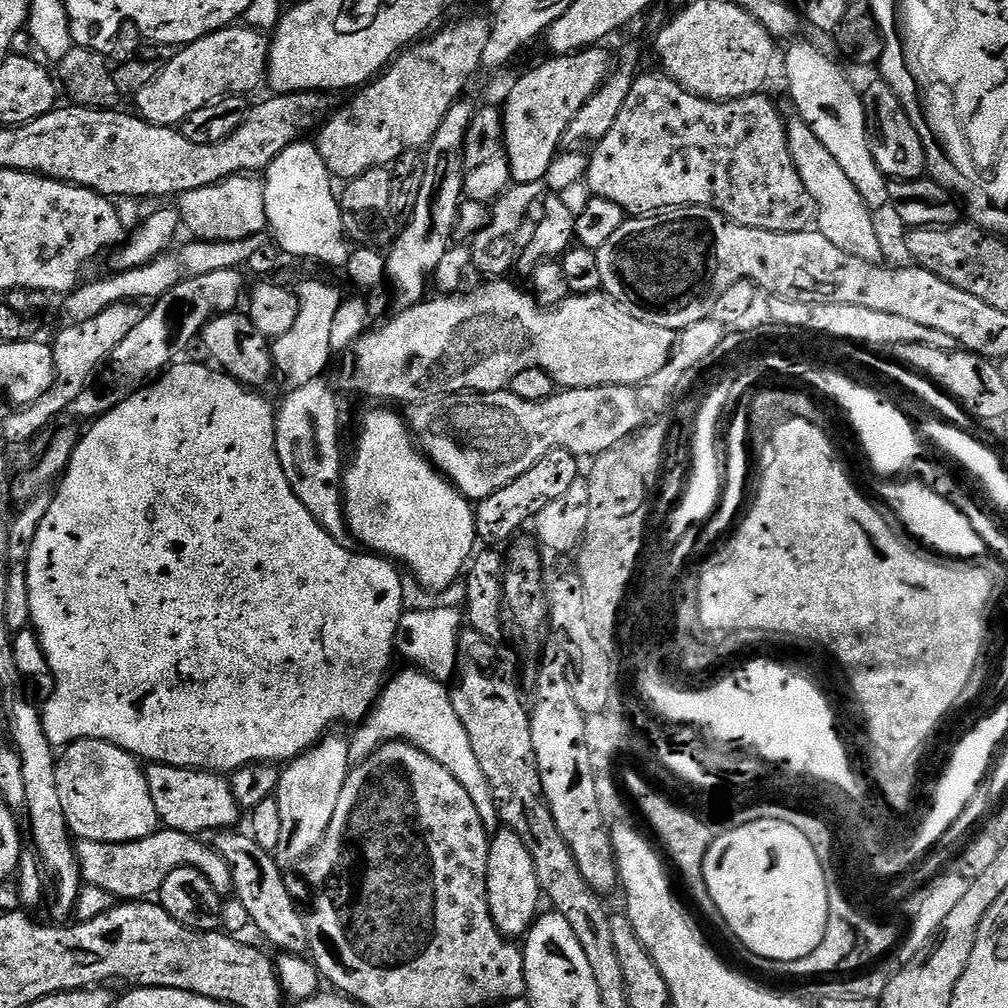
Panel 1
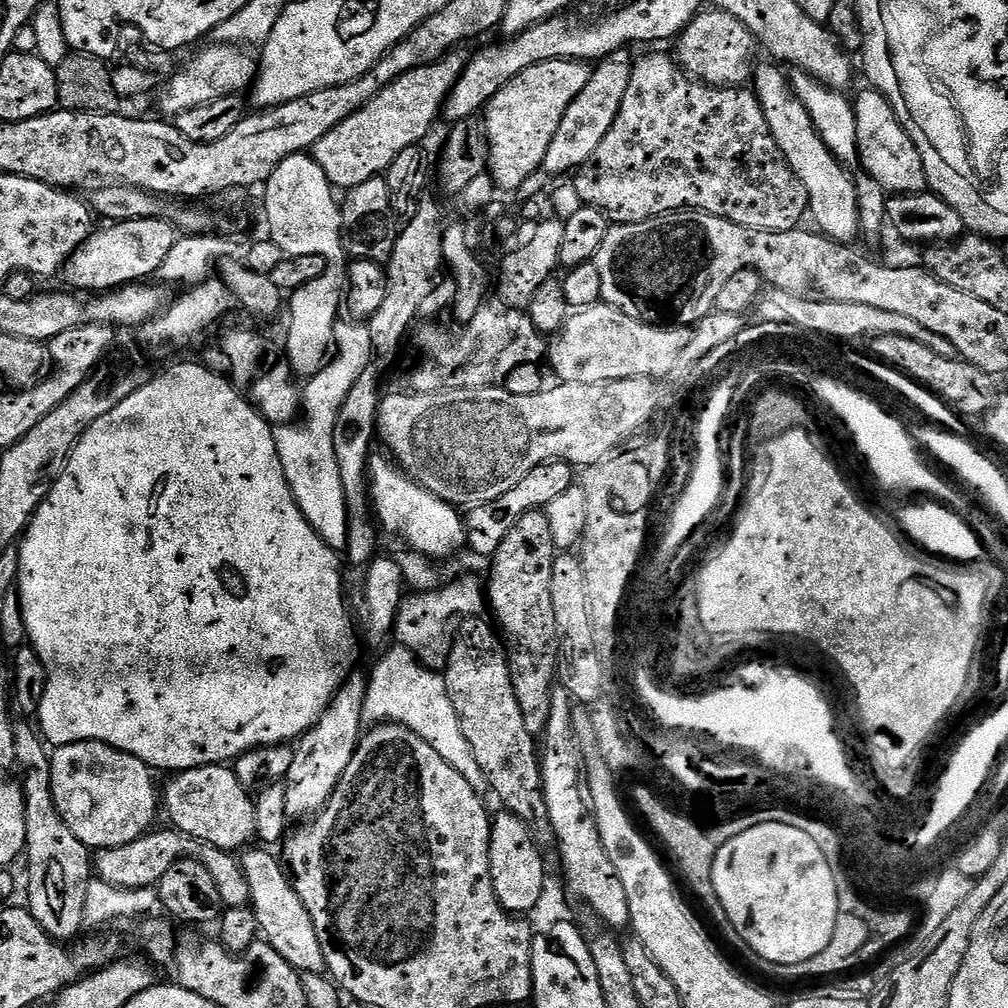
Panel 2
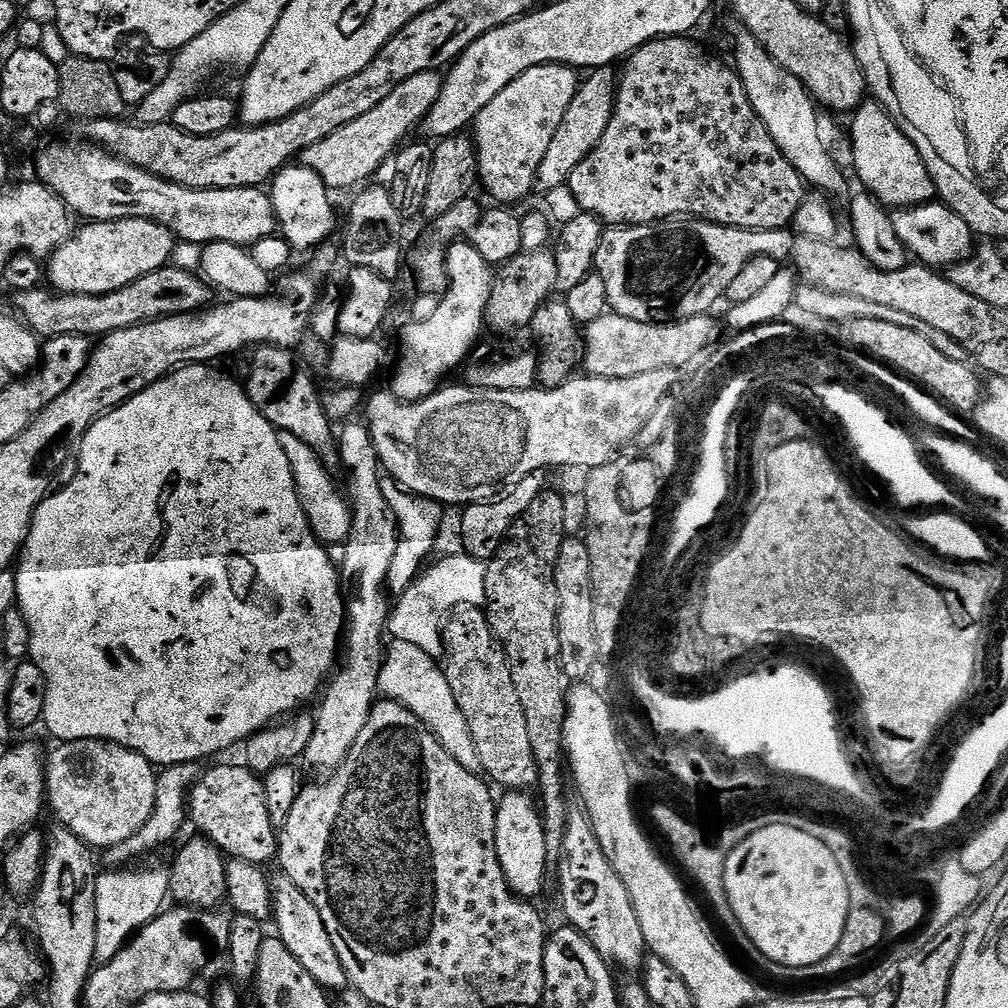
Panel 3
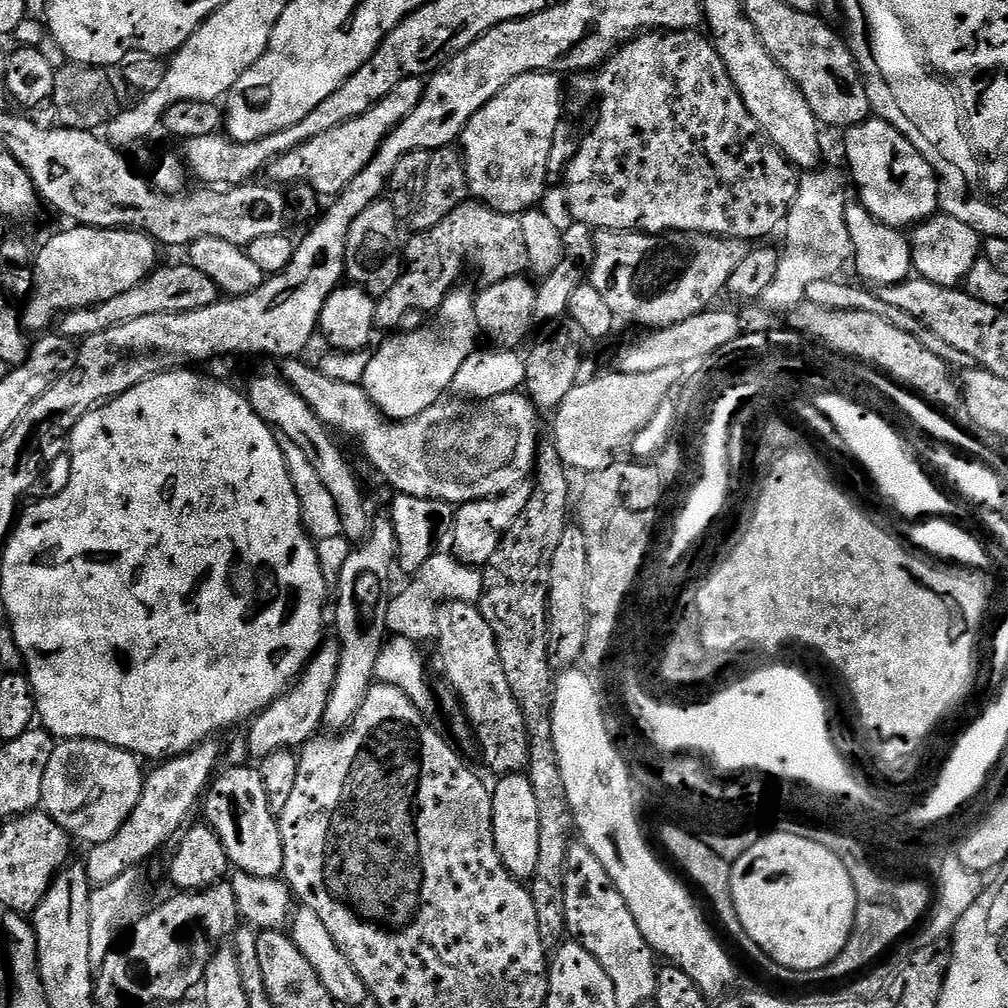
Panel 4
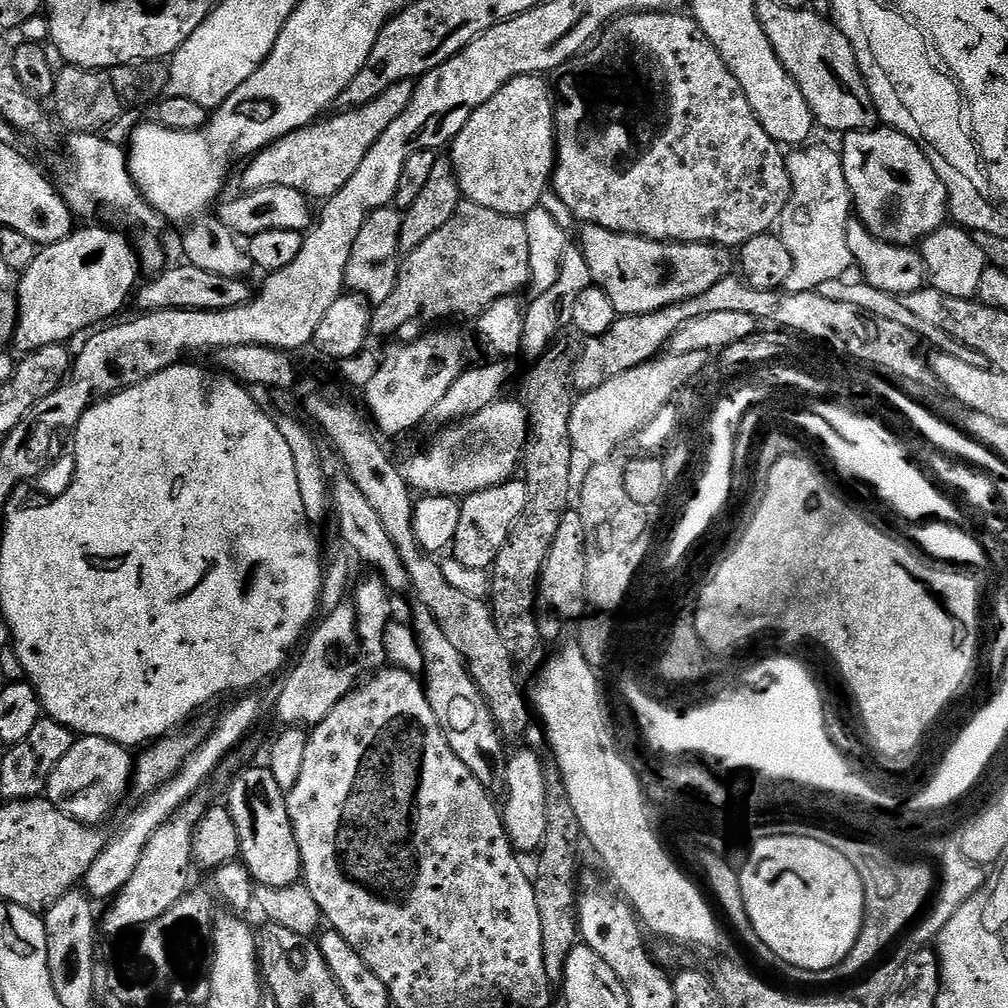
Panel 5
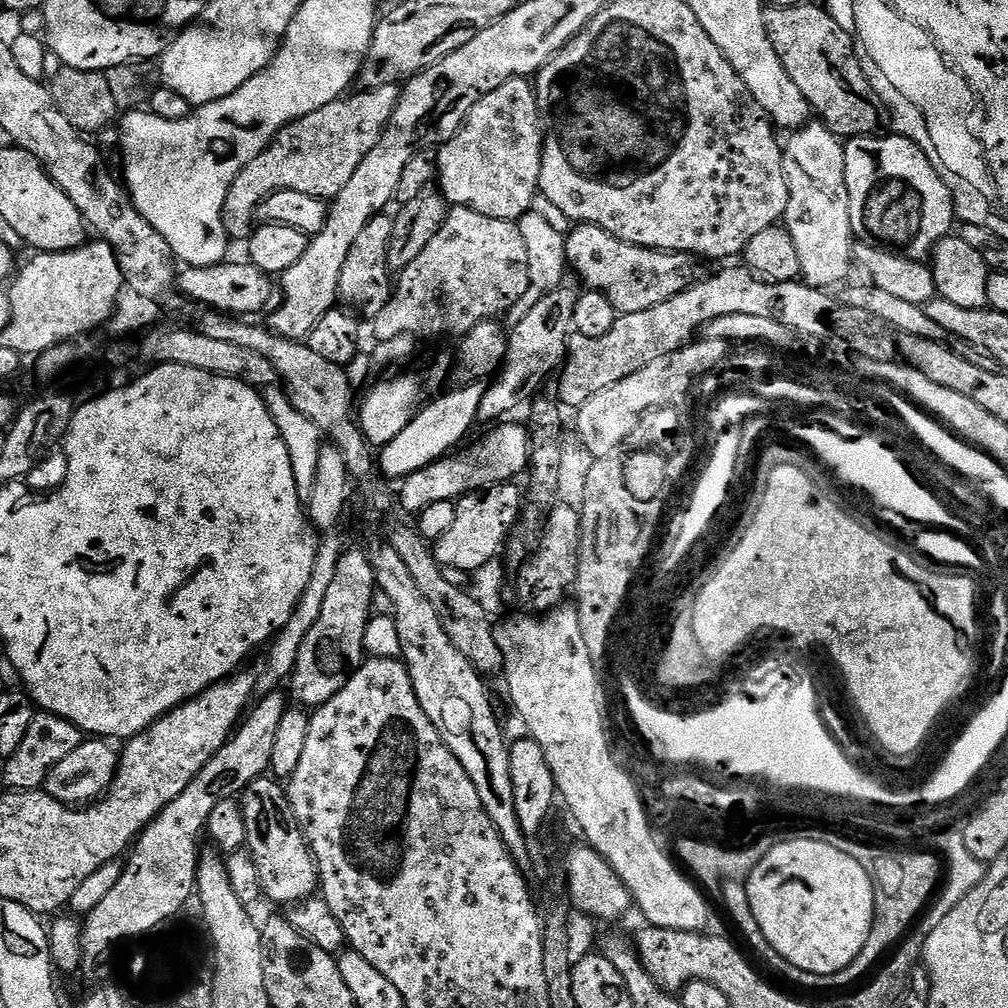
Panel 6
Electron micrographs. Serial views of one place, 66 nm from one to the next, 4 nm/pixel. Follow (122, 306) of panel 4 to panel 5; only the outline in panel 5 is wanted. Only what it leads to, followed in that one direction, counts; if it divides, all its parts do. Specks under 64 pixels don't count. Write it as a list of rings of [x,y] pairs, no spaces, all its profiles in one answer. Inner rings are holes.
[[[187,262],[181,265],[181,268],[165,267],[163,272],[149,279],[152,280],[149,284],[139,285],[138,296],[140,292],[140,304],[144,312],[161,312],[167,308],[188,308],[191,312],[221,312],[248,303],[254,295],[254,288],[247,284],[247,279],[210,274],[210,270],[198,270],[198,266]]]

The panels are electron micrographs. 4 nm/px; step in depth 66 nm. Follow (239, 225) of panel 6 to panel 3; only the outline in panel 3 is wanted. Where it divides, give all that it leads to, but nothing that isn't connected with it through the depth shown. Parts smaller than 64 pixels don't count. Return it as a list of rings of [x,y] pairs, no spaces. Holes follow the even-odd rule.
[[[423,72],[414,74],[414,78],[406,78],[406,82],[402,82],[398,90],[390,94],[390,98],[386,98],[379,106],[374,106],[370,114],[354,118],[354,122],[342,126],[342,130],[330,134],[330,138],[322,138],[322,142],[314,142],[314,146],[300,153],[299,163],[316,171],[329,190],[359,189],[368,182],[363,180],[370,179],[383,166],[384,159],[388,155],[389,159],[411,137],[408,135],[423,125],[426,114],[430,114],[443,85],[444,76],[440,72]]]

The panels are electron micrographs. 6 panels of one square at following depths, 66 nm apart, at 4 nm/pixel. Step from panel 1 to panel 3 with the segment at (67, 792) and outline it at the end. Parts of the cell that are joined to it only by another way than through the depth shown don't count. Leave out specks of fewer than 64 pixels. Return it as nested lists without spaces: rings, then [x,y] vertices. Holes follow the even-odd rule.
[[[69,740],[46,760],[46,804],[59,823],[93,850],[126,842],[150,818],[157,769],[142,754],[108,740]]]

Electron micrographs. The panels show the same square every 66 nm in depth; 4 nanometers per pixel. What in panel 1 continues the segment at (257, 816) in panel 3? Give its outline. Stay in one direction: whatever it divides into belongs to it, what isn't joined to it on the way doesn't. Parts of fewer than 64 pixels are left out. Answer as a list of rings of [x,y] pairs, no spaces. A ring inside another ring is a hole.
[[[153,763],[147,765],[146,775],[150,786],[150,798],[154,798],[154,810],[159,814],[163,827],[173,828],[191,836],[203,837],[204,832],[210,831],[211,828],[232,830],[239,825],[236,823],[242,816],[242,810],[234,798],[231,783],[223,775],[194,768],[169,768],[163,764]]]

